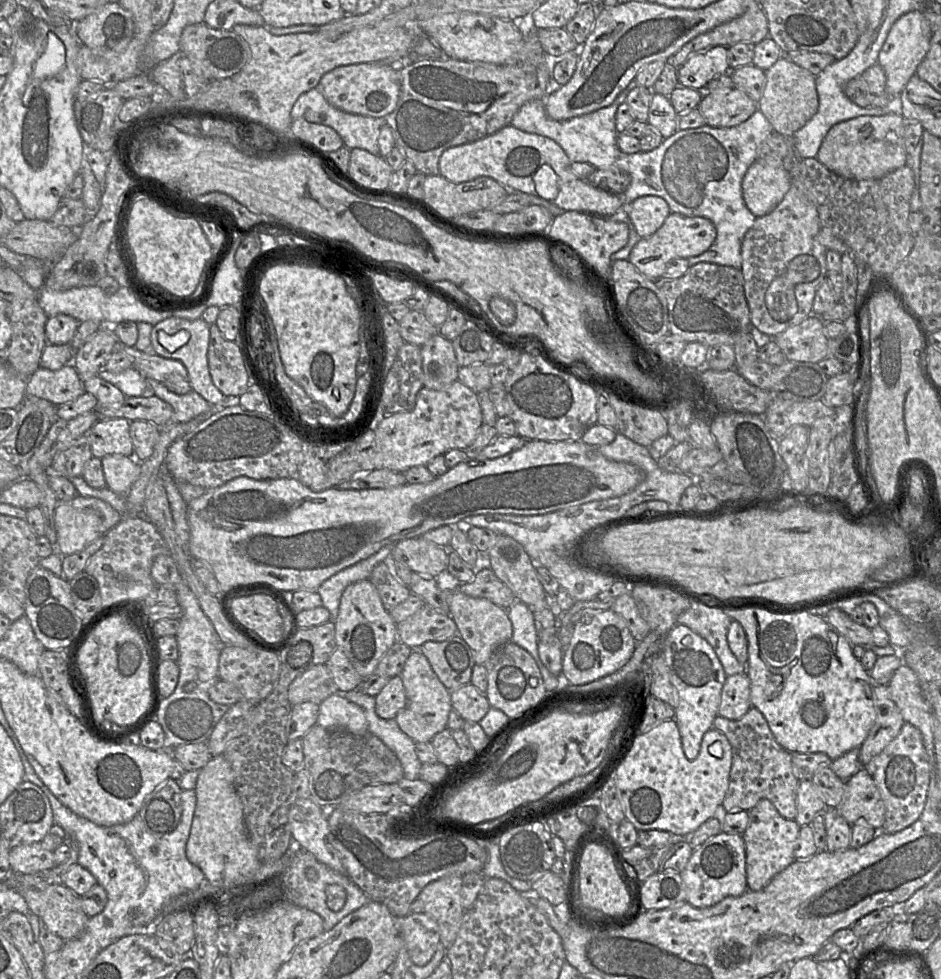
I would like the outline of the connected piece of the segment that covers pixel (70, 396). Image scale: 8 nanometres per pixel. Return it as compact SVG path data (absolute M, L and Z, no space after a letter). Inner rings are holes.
M70 363L58 370L38 368L27 380L26 397L37 397L55 406L71 402L85 393L83 380Z

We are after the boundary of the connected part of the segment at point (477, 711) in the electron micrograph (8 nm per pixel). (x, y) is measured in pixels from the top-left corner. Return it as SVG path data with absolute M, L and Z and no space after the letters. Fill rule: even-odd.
M471 683L450 692L452 709L466 721L480 722L491 708L485 693L481 693Z

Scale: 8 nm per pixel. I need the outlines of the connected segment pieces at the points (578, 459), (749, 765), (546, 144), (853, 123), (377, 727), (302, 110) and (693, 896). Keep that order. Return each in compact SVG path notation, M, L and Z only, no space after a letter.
M526 440L525 444L499 458L483 459L474 457L467 459L450 468L445 474L436 477L428 483L404 484L402 486L384 489L348 490L338 487L323 491L313 491L296 477L256 480L248 477L235 478L224 485L206 490L206 492L186 504L186 515L189 525L189 554L194 559L206 562L219 584L221 592L244 583L269 583L276 588L287 592L297 590L317 591L320 585L337 572L362 561L387 544L395 544L402 539L419 537L425 532L444 525L454 525L466 517L480 514L506 514L506 515L540 515L569 507L577 506L591 501L621 496L633 490L644 479L643 471L637 466L613 461L603 456L596 447L579 441L550 442L543 440Z
M751 707L739 720L729 720L718 715L714 719L713 729L722 732L727 737L732 748L732 766L729 786L721 806L721 813L741 810L749 811L755 807L759 801L766 799L772 802L783 818L795 820L797 815L797 787L800 780L794 774L790 752L785 750L776 741L763 714L755 707Z
M507 125L477 141L445 150L439 158L439 175L453 183L489 177L509 191L542 198L565 211L612 215L623 207L623 198L577 177L568 156L552 139Z
M901 114L859 116L833 125L819 147L816 159L833 173L856 180L879 179L907 165Z
M339 690L335 694L347 698L364 710L368 731L397 755L403 767L403 777L409 780L419 778L423 765L416 754L416 742L400 729L395 719L384 719L377 715L375 696L356 690L348 692Z
M319 86L299 96L291 109L291 118L292 121L304 119L308 123L332 128L341 137L344 147L349 150L362 149L374 156L380 155L378 136L381 127L386 124L384 118L373 118L343 112L327 102L323 94L319 91Z
M723 831L695 848L680 873L686 887L687 903L695 908L711 907L728 897L738 897L748 890L746 853L742 835Z

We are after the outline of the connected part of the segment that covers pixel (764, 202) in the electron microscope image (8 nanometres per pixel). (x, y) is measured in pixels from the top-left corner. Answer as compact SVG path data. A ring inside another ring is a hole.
M757 159L742 180L743 199L756 217L764 216L782 201L790 185L790 175L784 168Z

